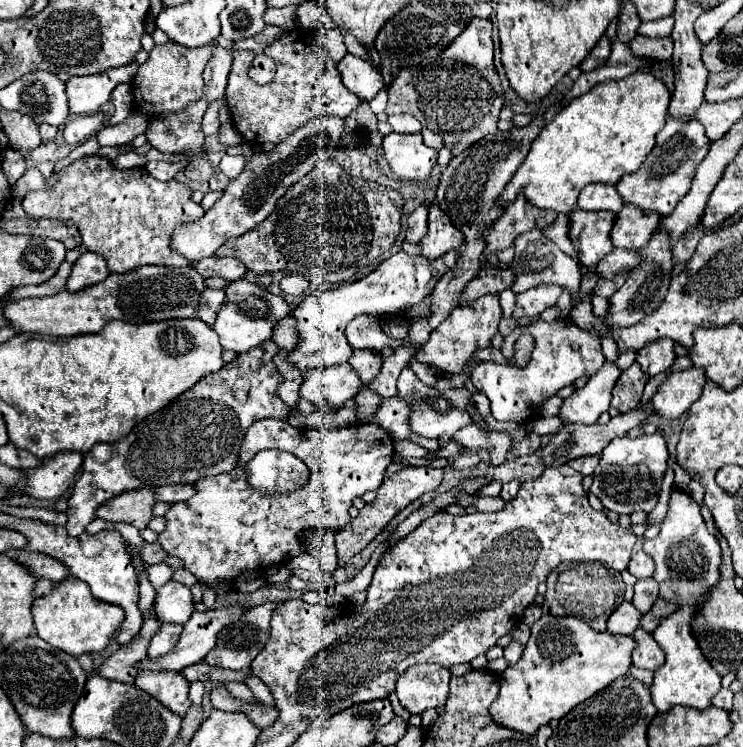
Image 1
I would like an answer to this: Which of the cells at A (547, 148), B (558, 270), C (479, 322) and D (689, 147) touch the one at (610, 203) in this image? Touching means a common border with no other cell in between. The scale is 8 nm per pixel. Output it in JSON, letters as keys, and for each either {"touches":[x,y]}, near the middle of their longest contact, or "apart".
{"A":{"touches":[591,183]},"B":"apart","C":"apart","D":{"touches":[619,195]}}

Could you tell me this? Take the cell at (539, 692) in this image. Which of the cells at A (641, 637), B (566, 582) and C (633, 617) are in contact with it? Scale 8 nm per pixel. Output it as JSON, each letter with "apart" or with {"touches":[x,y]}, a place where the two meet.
{"A":{"touches":[634,647]},"B":{"touches":[578,617]},"C":{"touches":[617,634]}}

